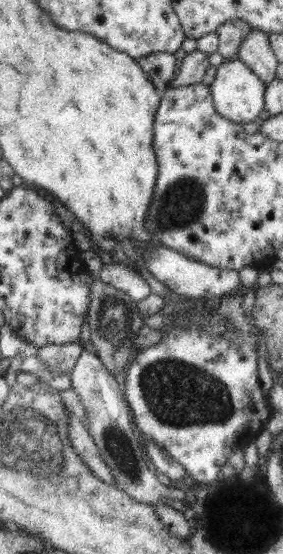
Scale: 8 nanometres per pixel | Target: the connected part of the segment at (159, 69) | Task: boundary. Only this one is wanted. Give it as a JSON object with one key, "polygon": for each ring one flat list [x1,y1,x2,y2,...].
{"polygon":[[158,52,137,58,137,62,154,84,155,90,160,91,164,87,170,87,175,78,176,58,168,52]]}

